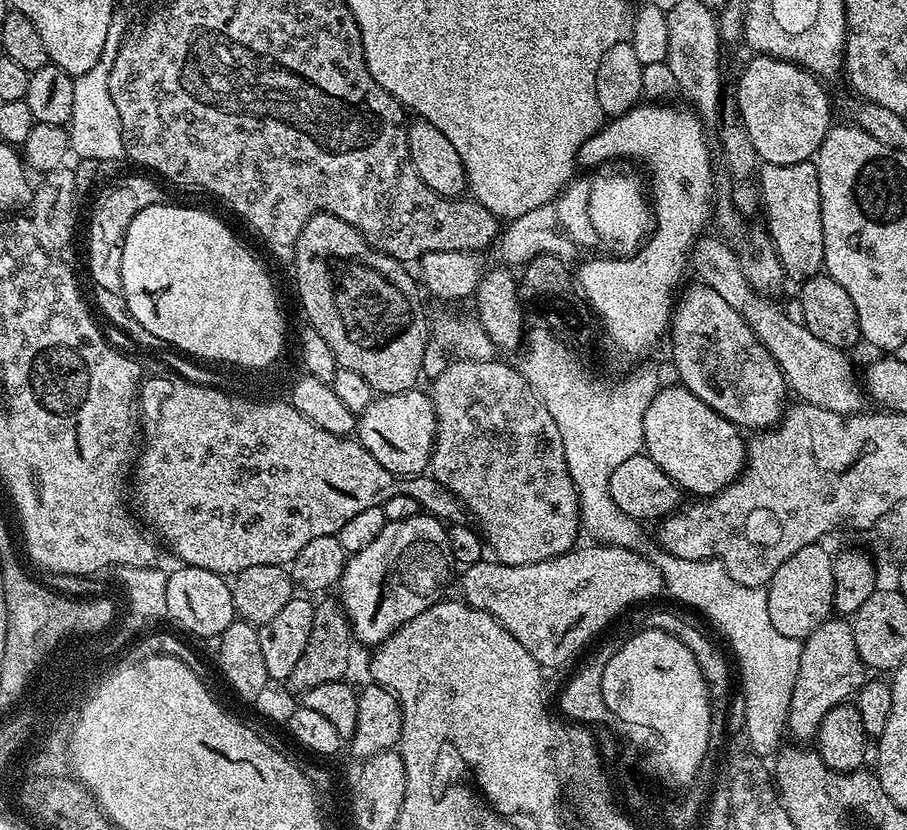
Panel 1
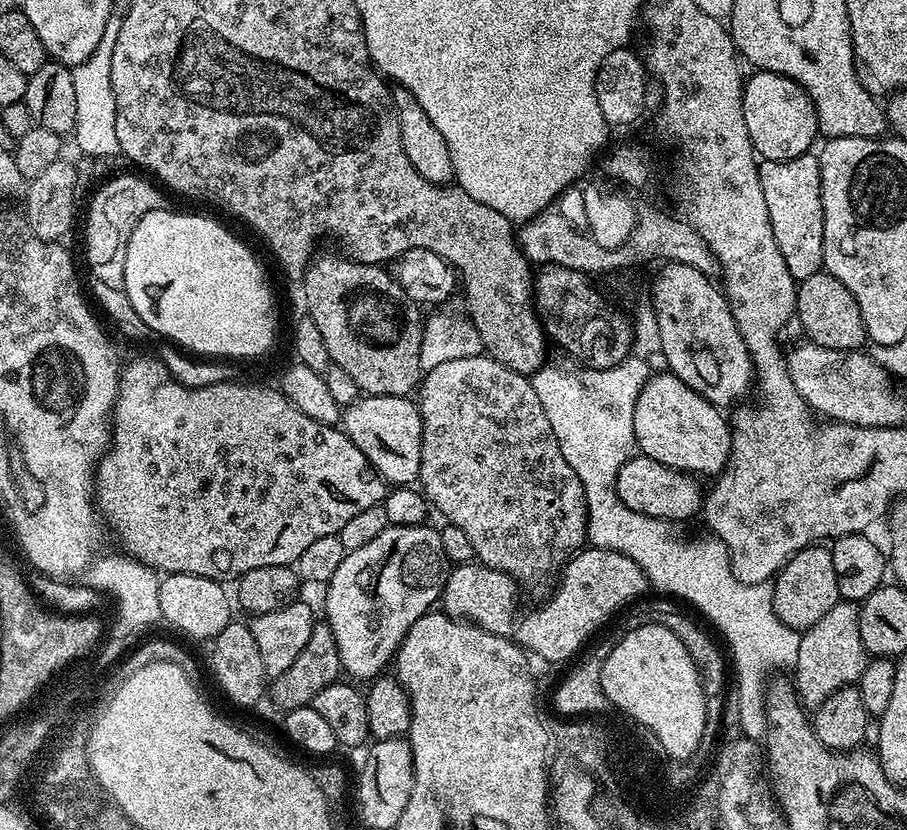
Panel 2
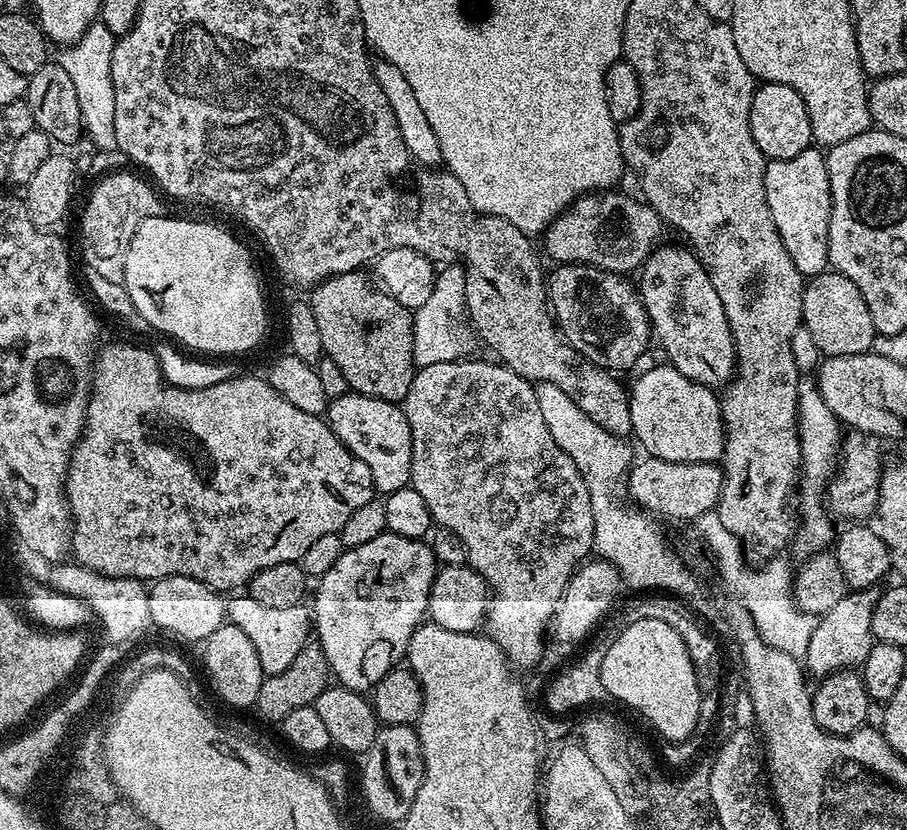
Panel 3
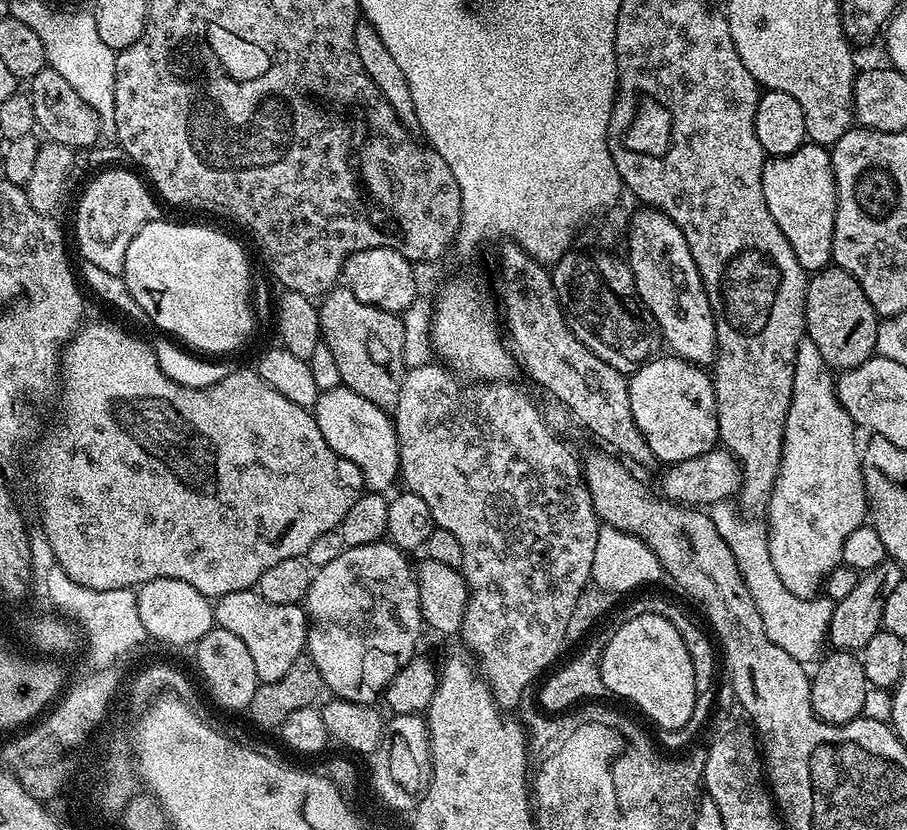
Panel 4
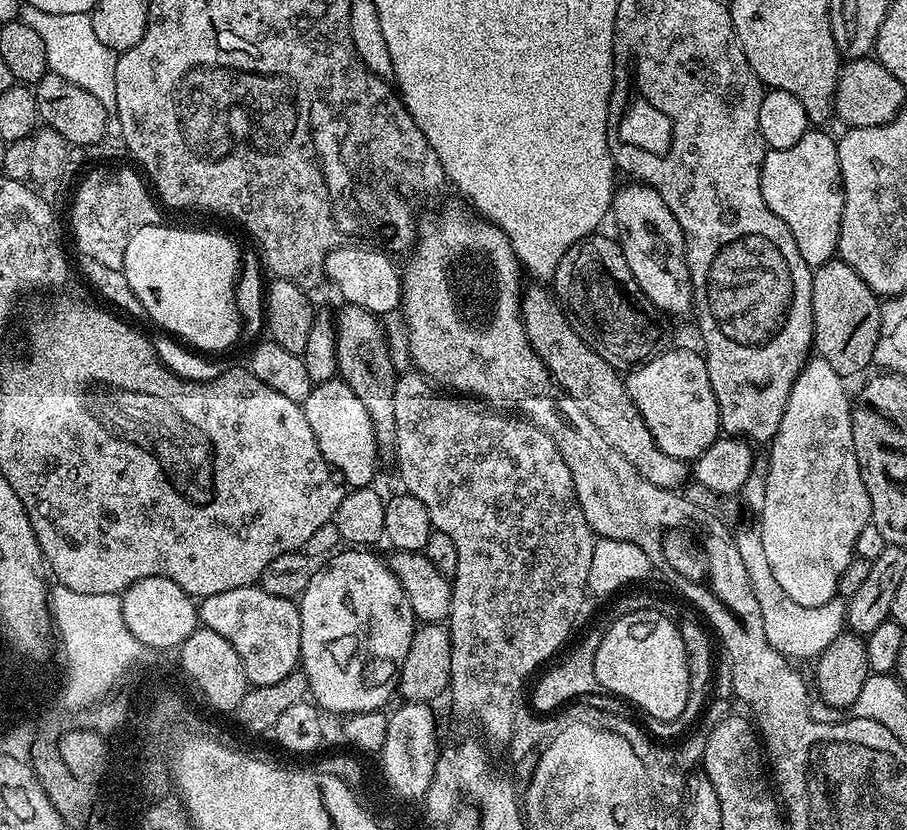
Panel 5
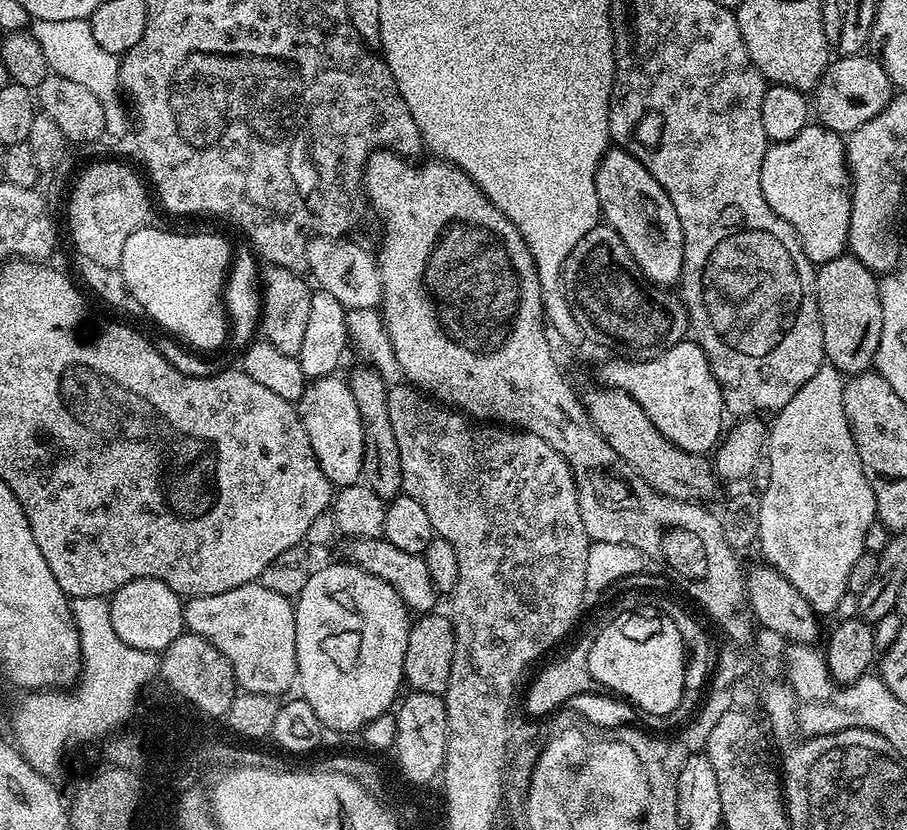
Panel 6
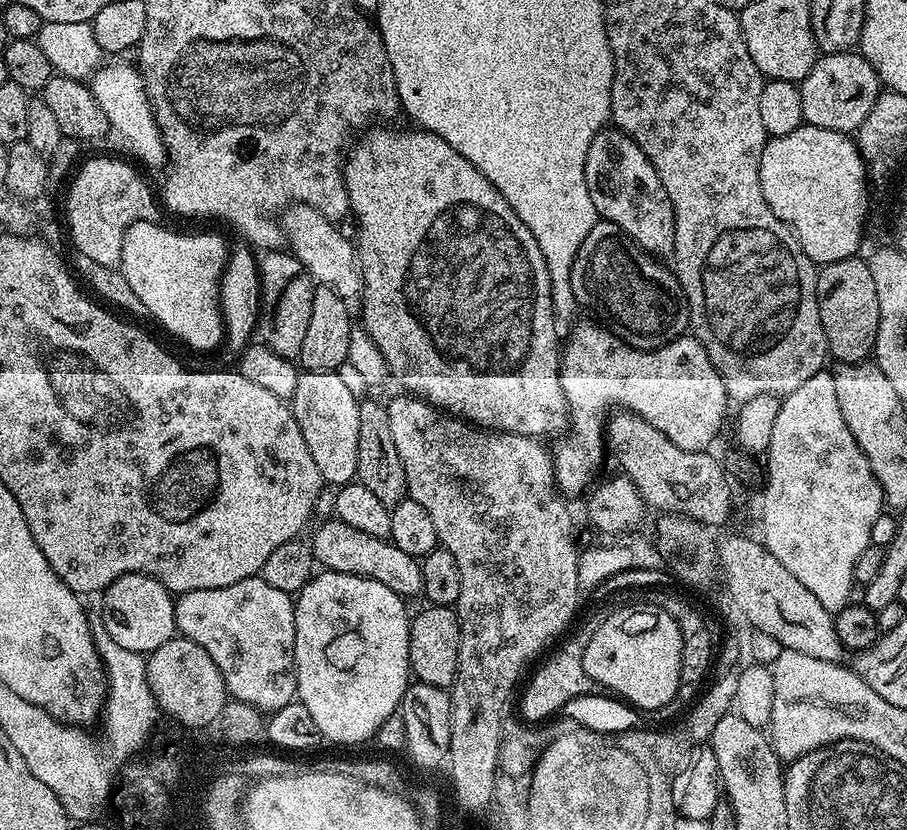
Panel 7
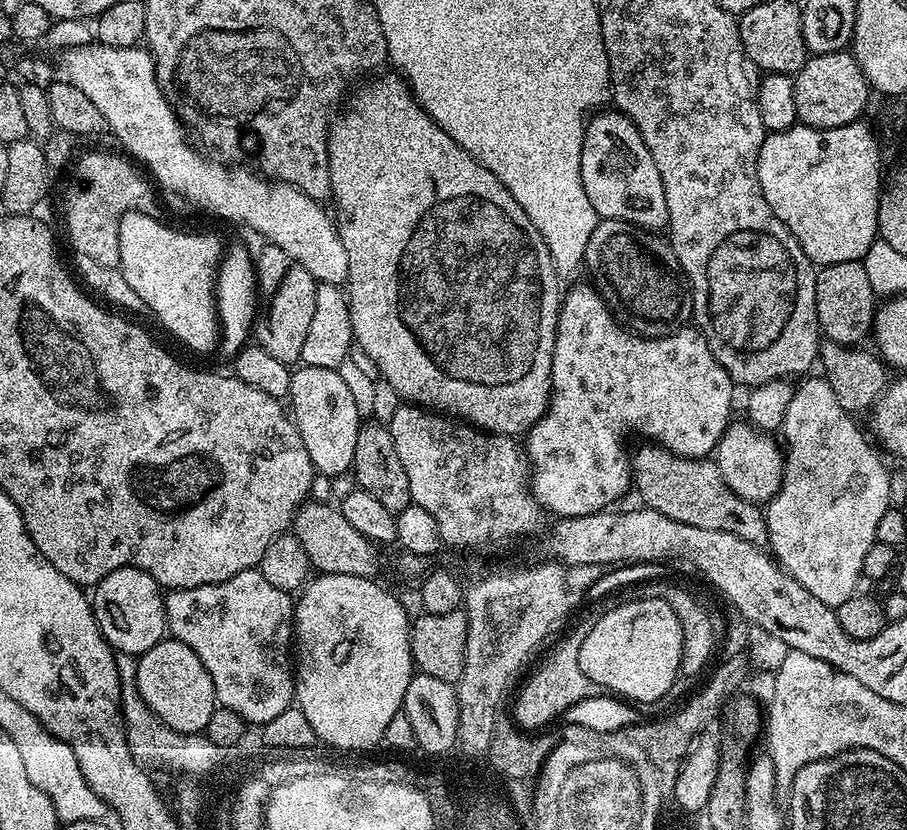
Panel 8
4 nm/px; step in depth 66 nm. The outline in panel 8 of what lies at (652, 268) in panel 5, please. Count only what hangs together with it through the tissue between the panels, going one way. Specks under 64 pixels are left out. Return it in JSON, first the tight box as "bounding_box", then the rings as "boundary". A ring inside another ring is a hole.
{"bounding_box":[580,110,668,230],"boundary":[[[619,110],[608,111],[593,115],[584,130],[580,169],[586,195],[600,218],[624,220],[649,230],[663,229],[668,211],[658,166],[654,166],[654,158],[650,158],[650,150],[646,150],[634,122]]]}

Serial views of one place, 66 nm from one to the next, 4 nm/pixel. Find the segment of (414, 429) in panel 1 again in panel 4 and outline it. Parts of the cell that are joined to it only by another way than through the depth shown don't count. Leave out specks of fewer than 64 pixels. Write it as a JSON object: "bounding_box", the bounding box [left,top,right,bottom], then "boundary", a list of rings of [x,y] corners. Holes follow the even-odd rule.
{"bounding_box":[314,386,400,493],"boundary":[[[341,386],[320,393],[316,399],[314,415],[318,430],[322,430],[322,438],[330,442],[330,450],[354,462],[354,466],[362,470],[367,491],[387,493],[388,487],[397,483],[400,447],[393,417],[385,409],[374,406],[374,402],[366,402],[362,394],[354,394],[354,390]]]}

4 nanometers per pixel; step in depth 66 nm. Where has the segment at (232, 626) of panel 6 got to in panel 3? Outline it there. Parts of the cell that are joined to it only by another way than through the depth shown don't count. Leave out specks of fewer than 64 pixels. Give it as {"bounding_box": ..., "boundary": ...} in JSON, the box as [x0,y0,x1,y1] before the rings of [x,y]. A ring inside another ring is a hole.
{"bounding_box":[226,594,314,676],"boundary":[[[236,594],[232,598],[226,604],[227,623],[238,626],[238,630],[244,631],[250,637],[250,642],[254,642],[254,650],[258,650],[258,662],[262,662],[265,676],[282,674],[282,670],[286,670],[286,666],[294,662],[298,650],[302,650],[302,646],[309,643],[310,633],[314,628],[309,609],[307,612],[304,604],[262,606],[262,602],[254,602],[254,598],[247,594]]]}

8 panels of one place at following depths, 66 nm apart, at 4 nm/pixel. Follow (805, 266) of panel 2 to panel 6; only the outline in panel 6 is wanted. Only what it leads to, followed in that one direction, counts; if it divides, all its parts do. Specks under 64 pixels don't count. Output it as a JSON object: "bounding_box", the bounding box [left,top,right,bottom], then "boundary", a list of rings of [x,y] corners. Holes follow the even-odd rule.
{"bounding_box":[762,122,852,266],"boundary":[[[819,122],[809,123],[794,138],[775,141],[762,162],[762,194],[770,202],[770,210],[778,214],[796,231],[806,258],[819,266],[845,255],[850,230],[852,193],[848,187],[850,173],[846,155],[846,140],[841,133],[832,132]]]}

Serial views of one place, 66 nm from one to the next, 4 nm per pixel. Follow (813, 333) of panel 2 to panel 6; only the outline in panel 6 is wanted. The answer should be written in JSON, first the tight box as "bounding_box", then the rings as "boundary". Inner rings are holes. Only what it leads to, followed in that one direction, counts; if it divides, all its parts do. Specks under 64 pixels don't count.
{"bounding_box":[816,254,882,376],"boundary":[[[845,254],[819,265],[816,274],[816,301],[822,322],[825,361],[838,369],[841,375],[853,376],[867,371],[874,361],[882,330],[882,308],[877,275],[856,256]]]}

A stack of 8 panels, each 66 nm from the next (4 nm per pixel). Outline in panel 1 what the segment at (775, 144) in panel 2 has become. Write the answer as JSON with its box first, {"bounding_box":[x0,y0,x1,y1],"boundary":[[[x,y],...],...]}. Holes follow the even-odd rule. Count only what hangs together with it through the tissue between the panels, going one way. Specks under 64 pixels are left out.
{"bounding_box":[734,54,833,164],"boundary":[[[759,54],[751,57],[753,60],[744,68],[744,73],[740,76],[740,81],[736,84],[734,95],[736,97],[736,110],[740,113],[740,121],[746,126],[746,134],[750,134],[750,142],[754,142],[754,150],[757,157],[764,164],[793,164],[794,162],[802,162],[803,160],[812,160],[817,150],[822,146],[822,142],[826,138],[829,128],[833,127],[832,120],[832,100],[828,97],[828,92],[820,77],[815,76],[813,72],[808,72],[805,68],[800,68],[797,64],[791,64],[789,60],[779,60],[773,56],[761,56]]]}

